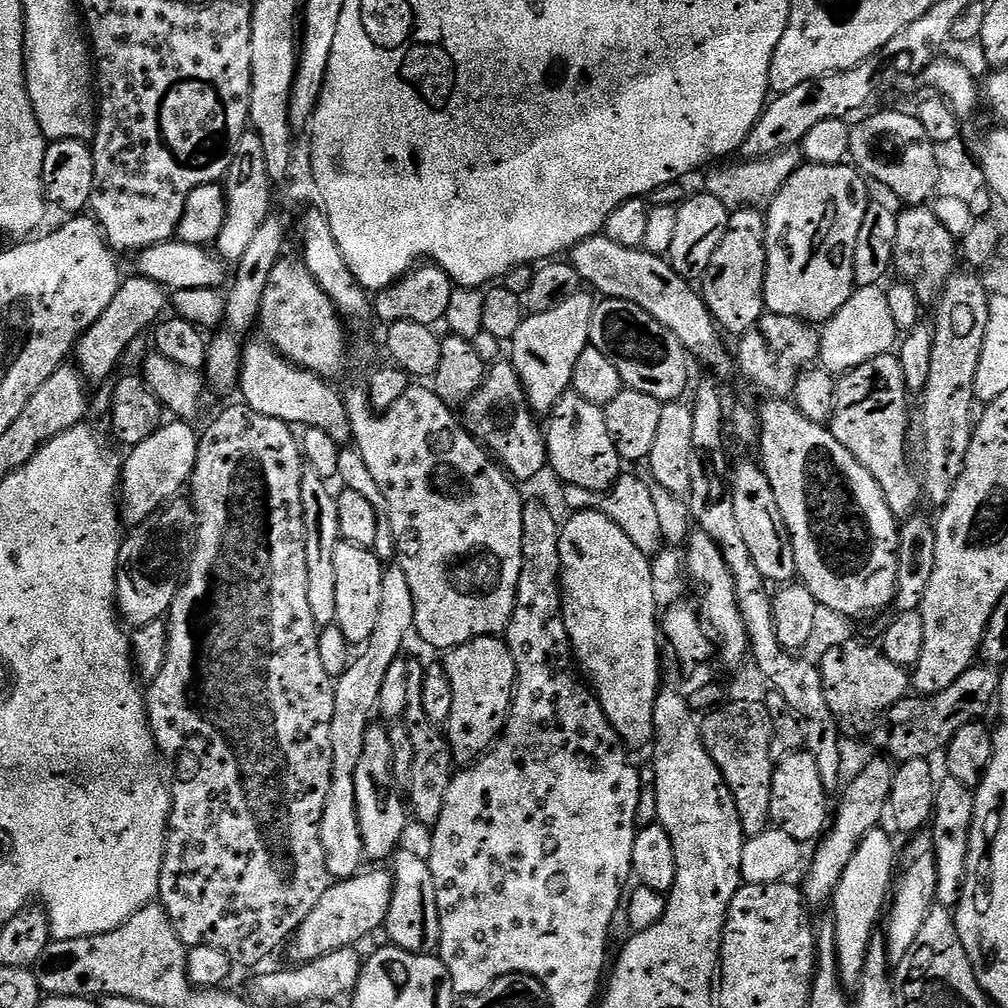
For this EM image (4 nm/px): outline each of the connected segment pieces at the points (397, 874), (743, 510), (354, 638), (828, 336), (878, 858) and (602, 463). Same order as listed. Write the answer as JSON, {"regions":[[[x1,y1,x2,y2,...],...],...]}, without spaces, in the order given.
{"regions":[[[397,851,390,861,392,873,392,901,384,928,395,947,422,954,435,953,440,947,440,919,438,918,438,894,434,890,434,878,423,855,416,852]],[[759,463,740,464,730,472,730,491,734,502,734,514,738,517,738,530,746,546,750,549,750,558,766,582,783,586,797,579,794,562,794,546,788,537,788,527,778,510,778,498,774,498,774,486,766,478]],[[342,542,338,546,338,551,334,553,338,609,335,627,342,630,349,645,367,645,368,639,374,632,381,609,382,580,385,569,385,565,371,548]],[[881,285,856,288,852,297,819,329,819,367,833,374,850,372,879,355,891,353,898,344,894,318,890,318,890,305,886,303,887,291]],[[878,826,864,835,830,901,830,914,834,918,834,930,838,934,840,980,849,990,860,987,860,979,866,966,866,954,872,941,877,939,876,927,879,924,881,927,894,892,894,877,898,872,896,844,892,841,893,833,888,832,883,832,883,827]],[[567,391,564,397,552,408,552,421,546,424,548,464,556,471,556,476,565,485,581,487,583,491,606,492,622,473,622,461,610,438,606,427,606,414,603,407,594,402,586,402,577,392]]]}

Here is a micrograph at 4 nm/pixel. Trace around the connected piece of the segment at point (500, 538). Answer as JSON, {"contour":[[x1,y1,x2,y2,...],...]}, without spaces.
{"contour":[[409,386,406,394,398,398,396,405,390,409,392,413,392,440,388,440,388,448,376,448,376,452,368,452,366,466,378,482,387,505,390,506,390,521,394,537,397,538,396,557,398,565,405,571,406,579,410,582,410,591,414,600,415,635,420,635,432,648,451,650,460,644,477,640,479,636,496,636,507,629,512,611,516,605,518,578,522,570,522,510,524,500,515,483,510,479,503,467,486,451,479,440,473,438,464,427,461,417,456,416,453,409,431,387,416,388]]}

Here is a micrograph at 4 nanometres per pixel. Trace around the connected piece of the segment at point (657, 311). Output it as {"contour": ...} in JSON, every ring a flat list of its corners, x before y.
{"contour":[[601,234,575,244,570,253,570,262,578,270,581,281,589,289,597,288,601,297,625,300,634,302,634,306,642,306,642,310,646,310,650,318,662,322,666,330,673,332,684,343,689,357,696,359,697,356,706,367,717,372,717,377,734,372,733,353,730,348,728,352,724,345,725,337,716,319,710,314,703,295,697,289,695,292,692,289,695,287,683,280,665,257,650,254,643,248,618,246,618,242,610,242,608,236]]}

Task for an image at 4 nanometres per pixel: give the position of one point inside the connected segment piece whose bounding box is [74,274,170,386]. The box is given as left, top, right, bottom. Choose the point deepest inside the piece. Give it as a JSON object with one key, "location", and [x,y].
{"location":[139,301]}

